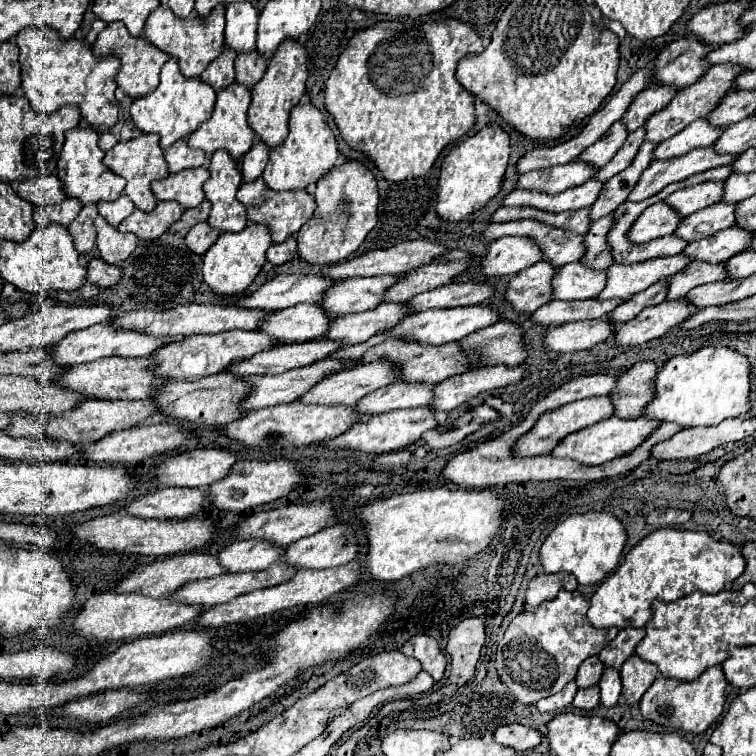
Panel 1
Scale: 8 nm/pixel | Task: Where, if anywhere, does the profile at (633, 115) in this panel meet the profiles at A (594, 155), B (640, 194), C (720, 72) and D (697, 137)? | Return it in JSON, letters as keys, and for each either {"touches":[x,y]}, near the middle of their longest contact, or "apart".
{"A":{"touches":[624,125]},"B":"apart","C":{"touches":[661,109]},"D":"apart"}

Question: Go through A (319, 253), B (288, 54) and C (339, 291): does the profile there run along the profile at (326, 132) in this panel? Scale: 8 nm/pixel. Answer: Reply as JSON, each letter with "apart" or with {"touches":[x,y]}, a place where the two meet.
{"A":{"touches":[321,177]},"B":{"touches":[288,125]},"C":"apart"}

